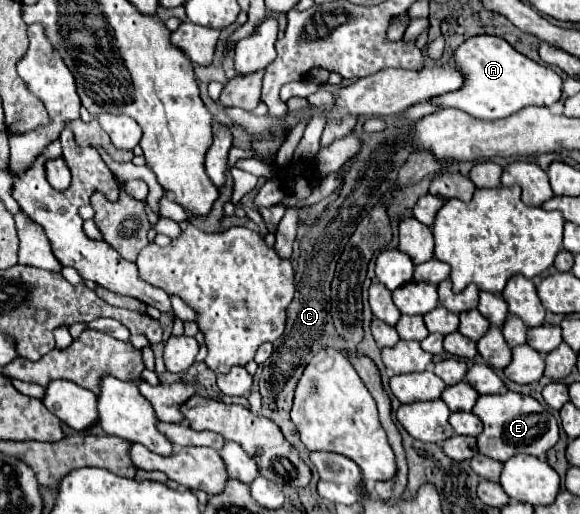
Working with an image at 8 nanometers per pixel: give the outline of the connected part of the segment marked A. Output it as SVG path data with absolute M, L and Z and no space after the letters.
M498 36L468 38L456 50L454 64L466 76L464 86L458 92L432 98L430 102L440 104L440 106L460 108L482 120L506 118L526 106L552 106L562 96L562 78L554 68L532 62L530 58L516 52L506 40Z

